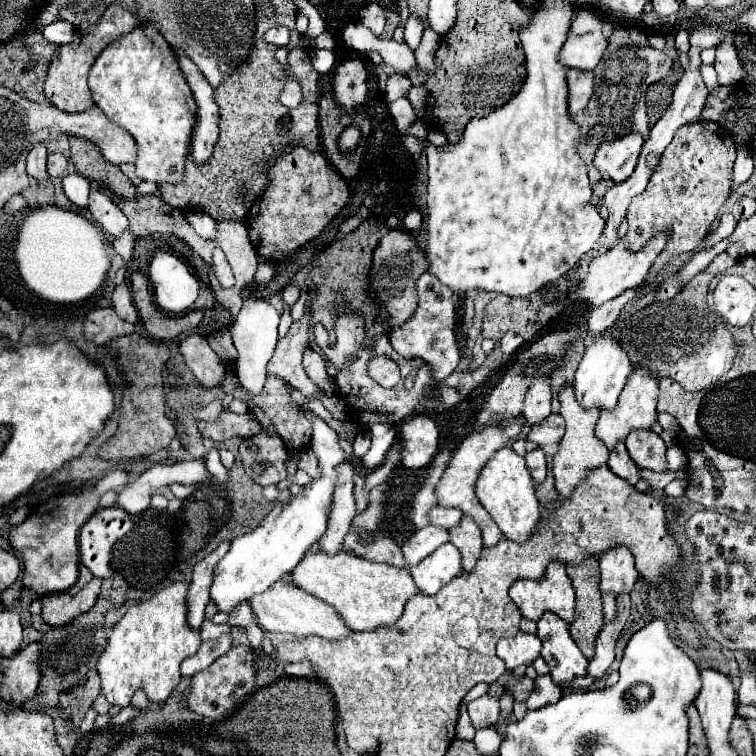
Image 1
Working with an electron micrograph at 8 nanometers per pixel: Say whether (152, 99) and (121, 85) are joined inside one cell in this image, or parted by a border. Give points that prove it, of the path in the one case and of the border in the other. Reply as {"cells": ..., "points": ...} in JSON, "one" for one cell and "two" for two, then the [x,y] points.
{"cells":"one","points":[[132,100]]}

